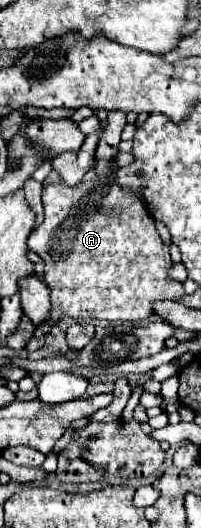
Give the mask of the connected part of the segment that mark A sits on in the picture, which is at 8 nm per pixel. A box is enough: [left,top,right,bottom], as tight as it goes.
[27,112,185,338]

